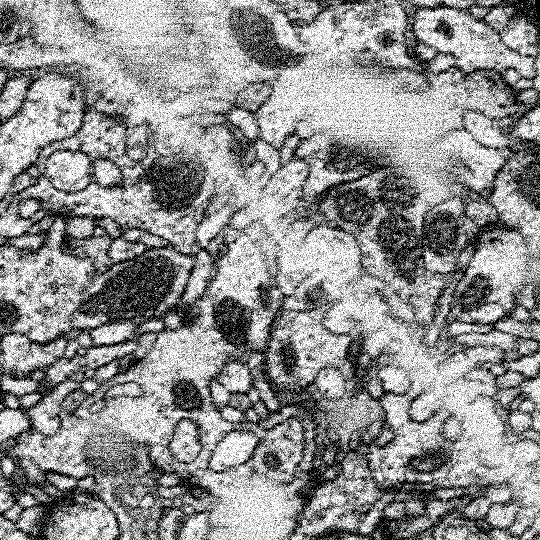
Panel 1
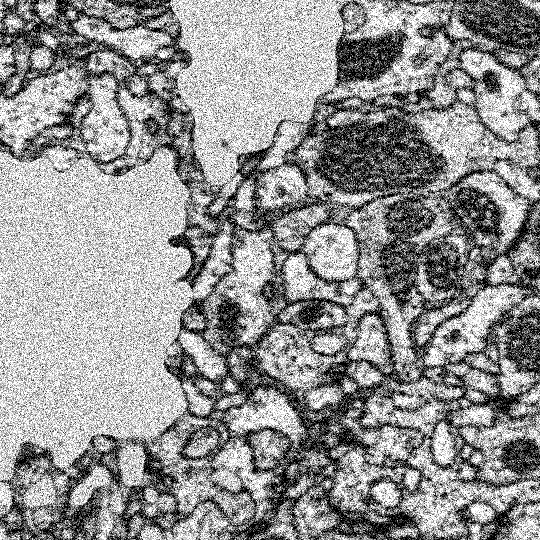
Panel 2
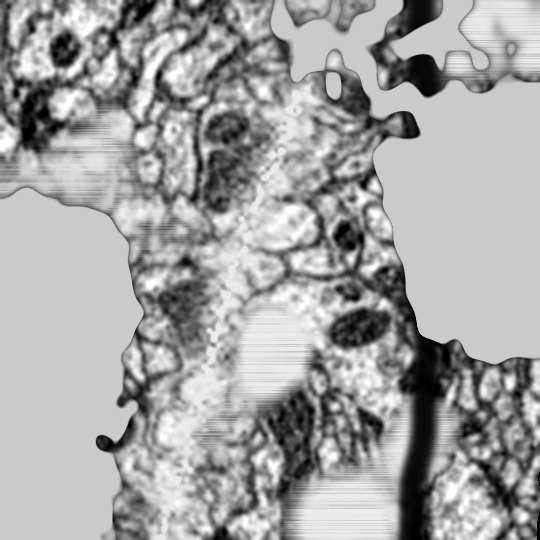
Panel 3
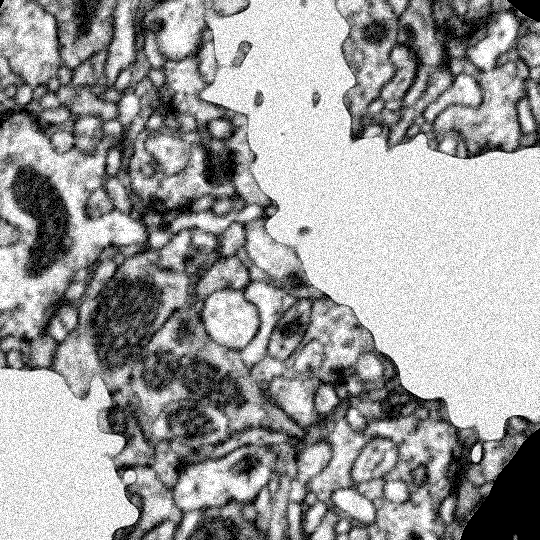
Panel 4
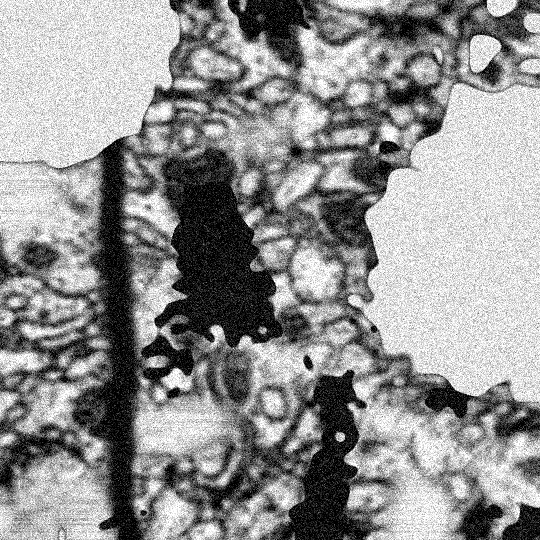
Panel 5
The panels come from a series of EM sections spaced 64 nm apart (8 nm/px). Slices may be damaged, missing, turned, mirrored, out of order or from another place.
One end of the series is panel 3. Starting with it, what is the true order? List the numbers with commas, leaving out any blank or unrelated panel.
3, 5, 1, 4, 2

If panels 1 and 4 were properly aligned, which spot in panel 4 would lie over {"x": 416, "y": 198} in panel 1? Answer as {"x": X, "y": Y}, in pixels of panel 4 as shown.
{"x": 161, "y": 387}

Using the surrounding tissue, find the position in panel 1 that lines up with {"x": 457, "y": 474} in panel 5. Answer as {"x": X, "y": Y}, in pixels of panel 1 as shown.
{"x": 522, "y": 441}

